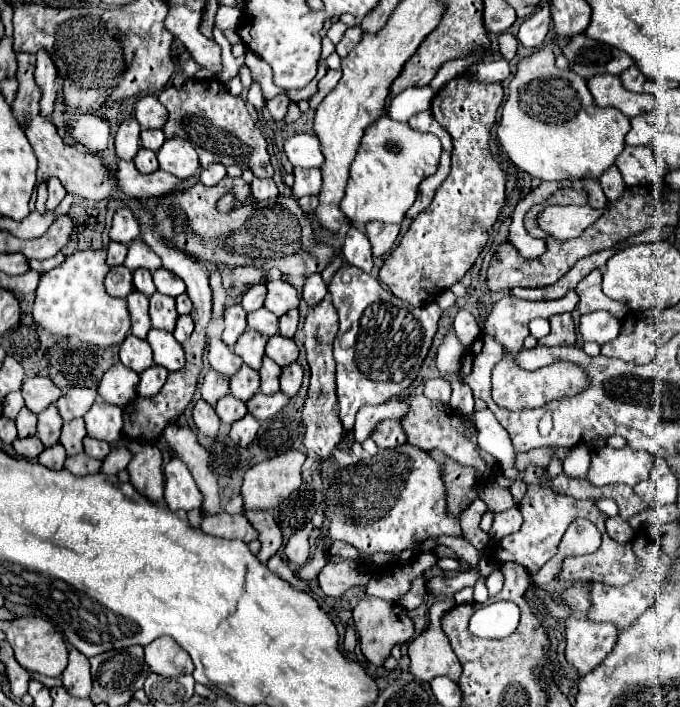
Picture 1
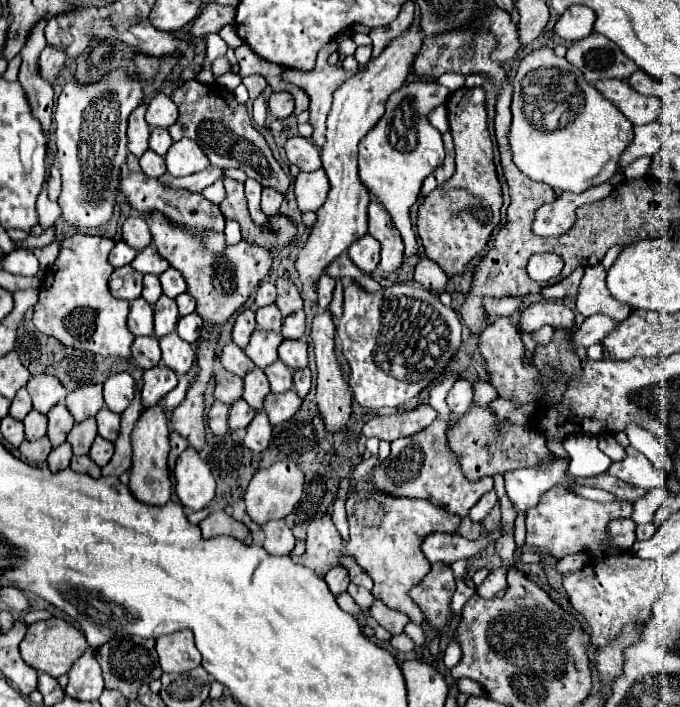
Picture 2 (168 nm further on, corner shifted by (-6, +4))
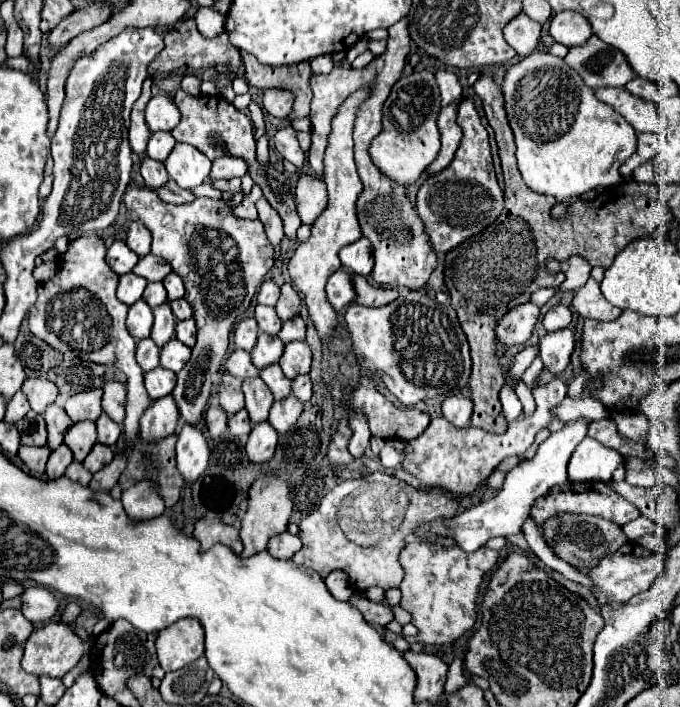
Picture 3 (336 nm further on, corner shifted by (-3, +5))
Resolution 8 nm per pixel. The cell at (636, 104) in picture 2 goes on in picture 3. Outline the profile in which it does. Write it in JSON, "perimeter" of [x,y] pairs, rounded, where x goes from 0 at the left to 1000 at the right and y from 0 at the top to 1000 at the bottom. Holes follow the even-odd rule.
{"perimeter":[[[879,124],[876,139],[915,161],[935,187],[968,187],[965,150],[959,144],[929,136],[921,124]]]}

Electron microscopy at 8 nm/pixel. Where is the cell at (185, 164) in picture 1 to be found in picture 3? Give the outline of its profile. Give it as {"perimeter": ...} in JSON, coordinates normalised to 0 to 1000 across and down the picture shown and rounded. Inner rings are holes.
{"perimeter":[[[259,204],[241,232],[250,252],[274,269],[282,269],[306,255],[312,238],[312,226],[306,226],[294,212],[279,204]]]}

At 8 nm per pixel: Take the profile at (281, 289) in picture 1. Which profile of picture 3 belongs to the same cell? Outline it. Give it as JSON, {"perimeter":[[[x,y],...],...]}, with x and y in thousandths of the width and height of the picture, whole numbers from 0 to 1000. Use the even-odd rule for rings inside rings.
{"perimeter":[[[426,402],[415,405],[415,416],[406,430],[406,441],[409,441],[412,453],[426,453],[441,444],[441,419]]]}

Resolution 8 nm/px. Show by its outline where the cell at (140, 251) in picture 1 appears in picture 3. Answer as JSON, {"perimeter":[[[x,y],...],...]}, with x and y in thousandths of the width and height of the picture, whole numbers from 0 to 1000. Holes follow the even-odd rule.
{"perimeter":[[[218,359],[218,362],[206,365],[206,371],[197,376],[194,385],[215,393],[218,399],[238,399],[244,393],[244,388],[253,385],[253,376],[244,368]]]}

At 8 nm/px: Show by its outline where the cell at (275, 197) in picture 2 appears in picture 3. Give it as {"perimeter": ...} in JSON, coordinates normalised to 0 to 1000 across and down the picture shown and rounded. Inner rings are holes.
{"perimeter":[[[382,280],[382,283],[376,286],[376,297],[379,297],[382,314],[388,317],[388,325],[391,325],[391,334],[394,334],[394,339],[397,339],[397,345],[400,345],[400,348],[412,345],[412,339],[418,337],[412,306],[400,297],[400,291],[394,289],[391,280]]]}

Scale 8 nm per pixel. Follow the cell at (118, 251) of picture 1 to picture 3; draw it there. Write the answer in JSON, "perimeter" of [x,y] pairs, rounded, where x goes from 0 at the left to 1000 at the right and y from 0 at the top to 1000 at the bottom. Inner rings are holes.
{"perimeter":[[[171,339],[171,342],[159,351],[159,359],[156,359],[159,376],[162,376],[174,390],[194,385],[194,379],[200,376],[203,368],[206,368],[206,365],[203,365],[203,362],[185,348],[185,342],[179,342],[179,339]]]}

